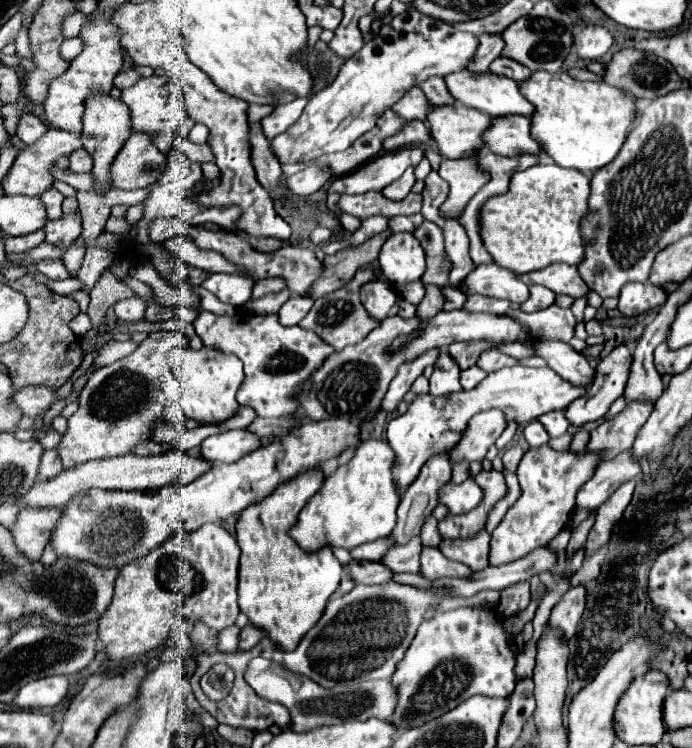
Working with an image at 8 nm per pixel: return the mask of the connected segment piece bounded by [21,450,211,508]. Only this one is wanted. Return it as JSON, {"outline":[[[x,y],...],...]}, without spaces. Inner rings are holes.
{"outline":[[[167,450],[165,454],[159,456],[135,456],[135,454],[127,454],[127,456],[115,456],[115,458],[103,458],[103,460],[89,460],[85,464],[79,464],[75,468],[63,470],[59,476],[47,480],[47,482],[39,482],[35,484],[21,500],[23,506],[37,506],[37,508],[63,508],[65,504],[69,504],[69,500],[73,496],[77,496],[79,492],[87,492],[91,488],[99,488],[99,490],[155,490],[155,488],[163,488],[167,484],[189,484],[191,480],[199,478],[203,472],[207,472],[211,468],[211,464],[207,464],[201,458],[193,458],[181,450]]]}

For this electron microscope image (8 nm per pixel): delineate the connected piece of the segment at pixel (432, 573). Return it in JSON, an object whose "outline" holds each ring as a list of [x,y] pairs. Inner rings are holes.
{"outline":[[[423,548],[421,552],[421,570],[419,574],[427,580],[439,578],[465,578],[471,576],[471,570],[459,562],[451,562],[439,554],[437,548]]]}

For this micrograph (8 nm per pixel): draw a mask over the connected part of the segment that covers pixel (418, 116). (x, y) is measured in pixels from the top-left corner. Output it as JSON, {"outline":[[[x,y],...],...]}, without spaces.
{"outline":[[[415,86],[393,106],[393,112],[399,112],[399,116],[405,116],[407,120],[425,120],[431,108],[433,104],[423,96],[423,90]]]}

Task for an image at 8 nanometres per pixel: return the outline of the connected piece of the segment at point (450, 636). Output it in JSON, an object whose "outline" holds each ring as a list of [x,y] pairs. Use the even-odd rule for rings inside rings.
{"outline":[[[457,608],[447,614],[433,616],[429,620],[423,620],[423,624],[417,628],[417,634],[407,648],[403,660],[397,664],[391,684],[397,690],[397,706],[389,722],[399,732],[419,728],[425,722],[431,722],[447,710],[457,708],[461,702],[465,702],[471,696],[491,696],[491,698],[507,698],[515,688],[515,654],[509,648],[509,634],[503,630],[503,618],[497,612],[485,612],[475,608]]]}

